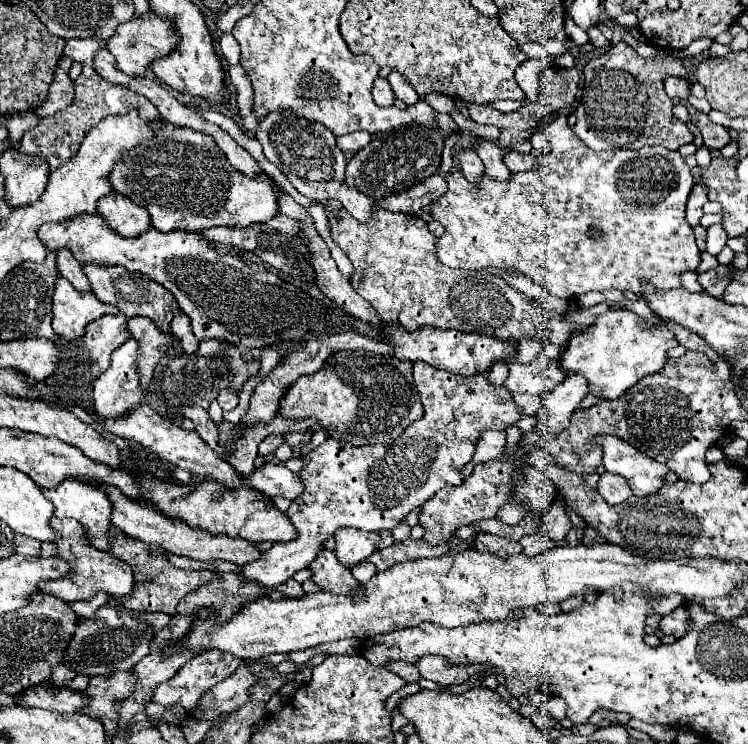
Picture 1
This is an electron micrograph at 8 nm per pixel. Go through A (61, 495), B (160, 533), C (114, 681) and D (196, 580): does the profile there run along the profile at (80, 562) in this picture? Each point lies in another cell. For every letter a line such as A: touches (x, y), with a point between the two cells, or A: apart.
A: touches (85, 531)
B: apart
C: apart
D: touches (132, 572)

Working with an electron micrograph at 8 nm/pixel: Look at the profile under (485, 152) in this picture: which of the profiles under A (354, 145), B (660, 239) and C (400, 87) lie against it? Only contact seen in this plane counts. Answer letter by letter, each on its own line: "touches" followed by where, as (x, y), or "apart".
A: apart
B: touches (496, 179)
C: apart

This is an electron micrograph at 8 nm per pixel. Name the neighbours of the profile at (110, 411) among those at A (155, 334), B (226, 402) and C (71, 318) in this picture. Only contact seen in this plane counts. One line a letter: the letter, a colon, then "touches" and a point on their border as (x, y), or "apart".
A: touches (136, 363)
B: apart
C: apart

